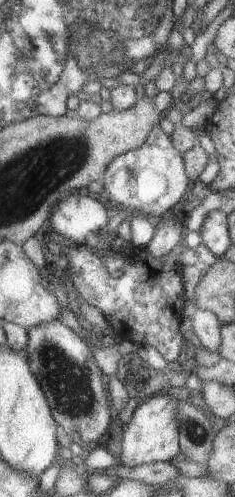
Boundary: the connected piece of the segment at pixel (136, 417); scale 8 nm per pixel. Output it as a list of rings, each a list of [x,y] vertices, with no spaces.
[[[166,388],[154,396],[141,400],[134,408],[131,419],[122,425],[120,463],[137,466],[150,462],[167,462],[180,452],[178,424],[176,423],[176,404],[178,400],[166,392]]]

